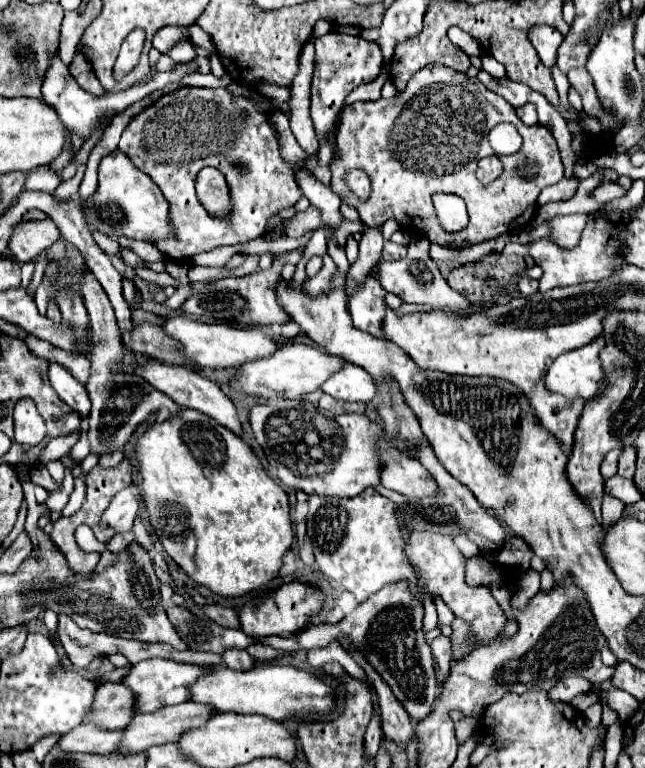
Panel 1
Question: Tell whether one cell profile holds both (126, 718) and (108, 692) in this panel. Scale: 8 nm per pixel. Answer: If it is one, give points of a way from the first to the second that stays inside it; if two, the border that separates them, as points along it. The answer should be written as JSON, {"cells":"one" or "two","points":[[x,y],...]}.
{"cells":"one","points":[[108,705]]}

